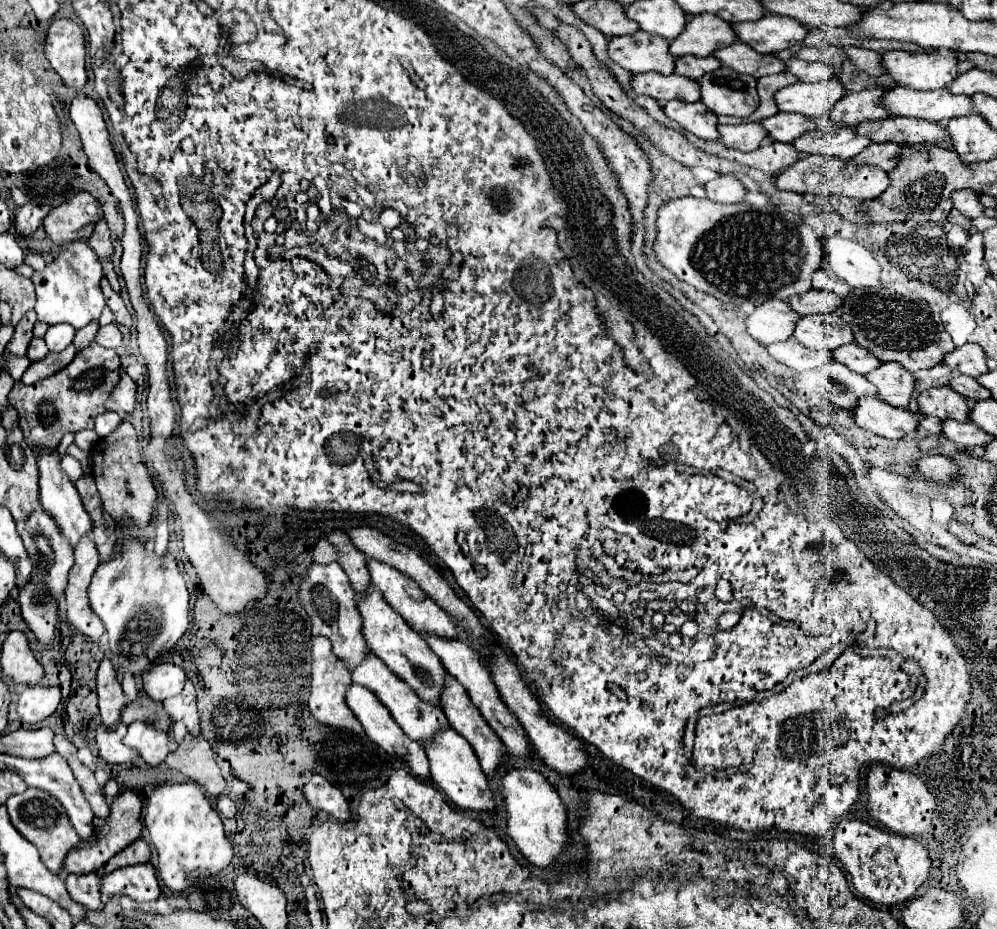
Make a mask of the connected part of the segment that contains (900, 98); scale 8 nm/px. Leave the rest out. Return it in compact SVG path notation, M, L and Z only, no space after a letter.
M896 86L884 96L884 106L890 108L892 116L914 116L922 120L932 120L932 122L948 122L950 118L958 116L968 116L974 112L972 100L968 96L956 96L950 90L932 90L932 92L918 92L912 88Z

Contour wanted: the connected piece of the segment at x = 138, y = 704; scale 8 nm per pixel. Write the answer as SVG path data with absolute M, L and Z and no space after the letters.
M140 696L134 702L130 702L120 720L124 724L132 724L132 722L140 720L144 724L154 724L154 726L162 728L164 732L168 732L172 726L168 712L162 708L162 702L154 702L148 696Z

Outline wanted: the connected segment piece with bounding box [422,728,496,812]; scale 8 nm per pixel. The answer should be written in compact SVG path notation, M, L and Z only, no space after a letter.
M444 728L434 736L434 740L422 744L426 748L432 782L460 808L460 810L474 810L474 812L494 812L496 802L494 794L488 788L488 778L480 768L480 762L464 736L454 732L452 728Z

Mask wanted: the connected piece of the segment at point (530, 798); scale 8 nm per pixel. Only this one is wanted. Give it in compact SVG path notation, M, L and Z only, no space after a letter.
M510 768L502 778L502 794L508 812L508 834L516 842L518 850L530 864L538 868L550 868L570 842L568 810L558 792L536 770Z

